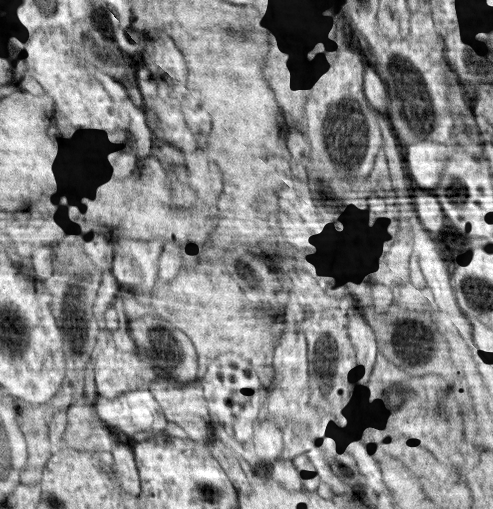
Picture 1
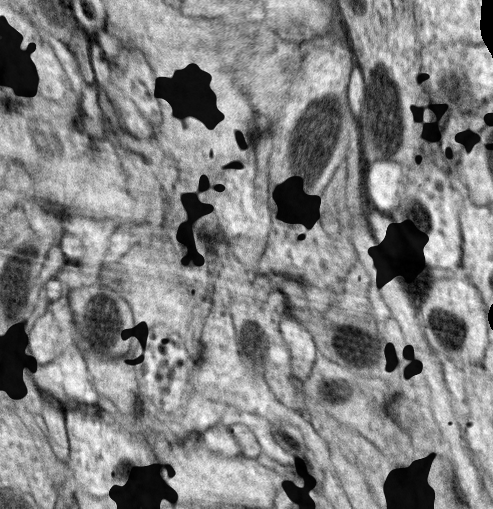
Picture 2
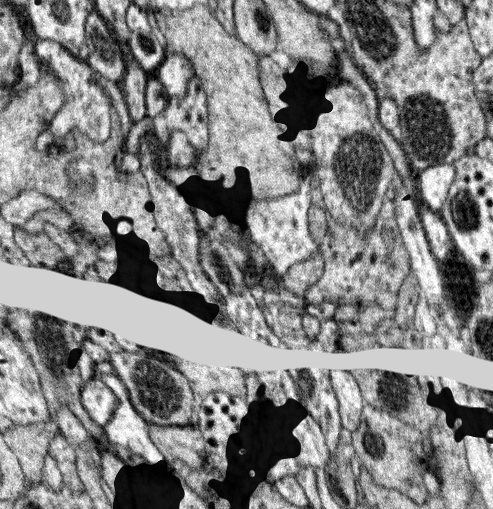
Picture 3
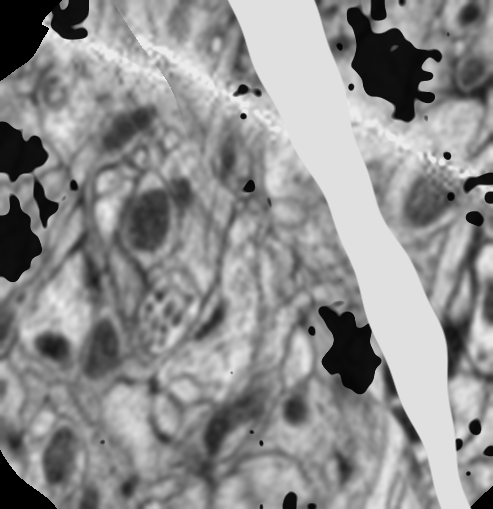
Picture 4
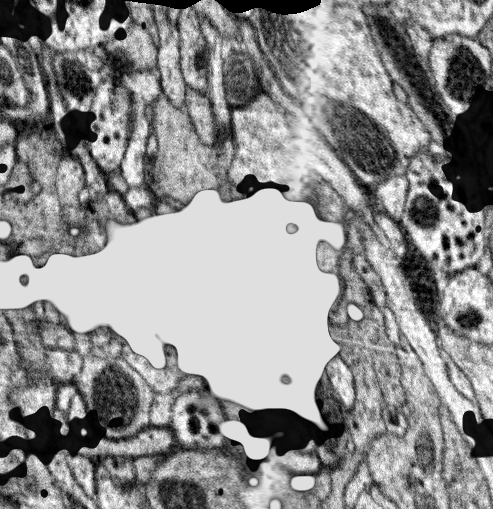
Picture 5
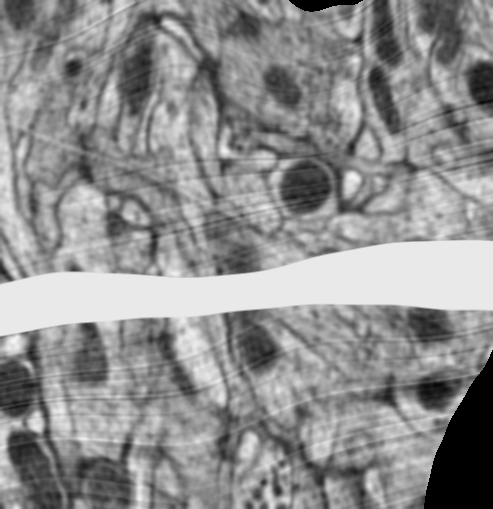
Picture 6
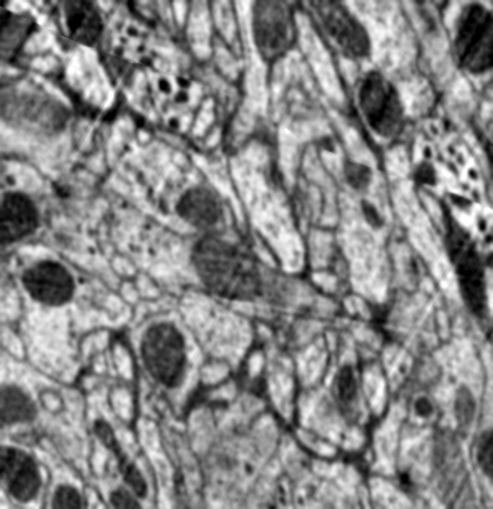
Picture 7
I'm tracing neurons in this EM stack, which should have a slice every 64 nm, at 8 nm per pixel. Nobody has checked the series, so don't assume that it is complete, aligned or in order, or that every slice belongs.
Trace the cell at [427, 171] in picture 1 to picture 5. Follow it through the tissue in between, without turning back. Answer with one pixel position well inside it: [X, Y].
[390, 194]

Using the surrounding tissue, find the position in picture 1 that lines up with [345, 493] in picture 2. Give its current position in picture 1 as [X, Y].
[400, 508]

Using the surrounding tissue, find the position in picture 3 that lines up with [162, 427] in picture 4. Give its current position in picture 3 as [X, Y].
[302, 500]

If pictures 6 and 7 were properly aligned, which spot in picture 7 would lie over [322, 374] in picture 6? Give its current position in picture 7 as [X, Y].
[136, 196]

